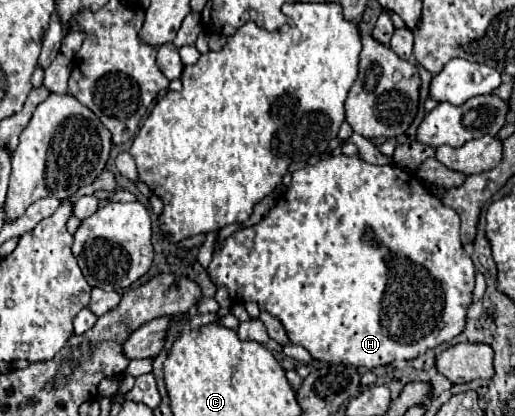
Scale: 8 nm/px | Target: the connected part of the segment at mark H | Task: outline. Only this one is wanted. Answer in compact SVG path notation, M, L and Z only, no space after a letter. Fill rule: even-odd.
M335 155L329 159L323 159L315 165L307 165L303 169L293 171L291 185L287 193L277 201L277 205L267 213L263 221L251 227L241 227L233 235L229 235L223 245L213 251L213 259L207 267L211 281L217 287L225 287L229 291L229 297L237 303L259 303L261 311L271 313L277 317L291 343L305 347L313 359L325 361L325 363L345 363L355 367L383 367L391 361L405 359L411 361L419 355L423 355L427 349L433 349L455 335L459 335L465 329L465 315L467 307L471 303L471 293L475 287L475 267L471 257L463 251L461 239L459 239L459 215L451 207L445 207L429 189L423 185L421 179L417 179L415 173L409 173L393 163L389 165L371 165L365 163L361 157L347 157L347 155Z

